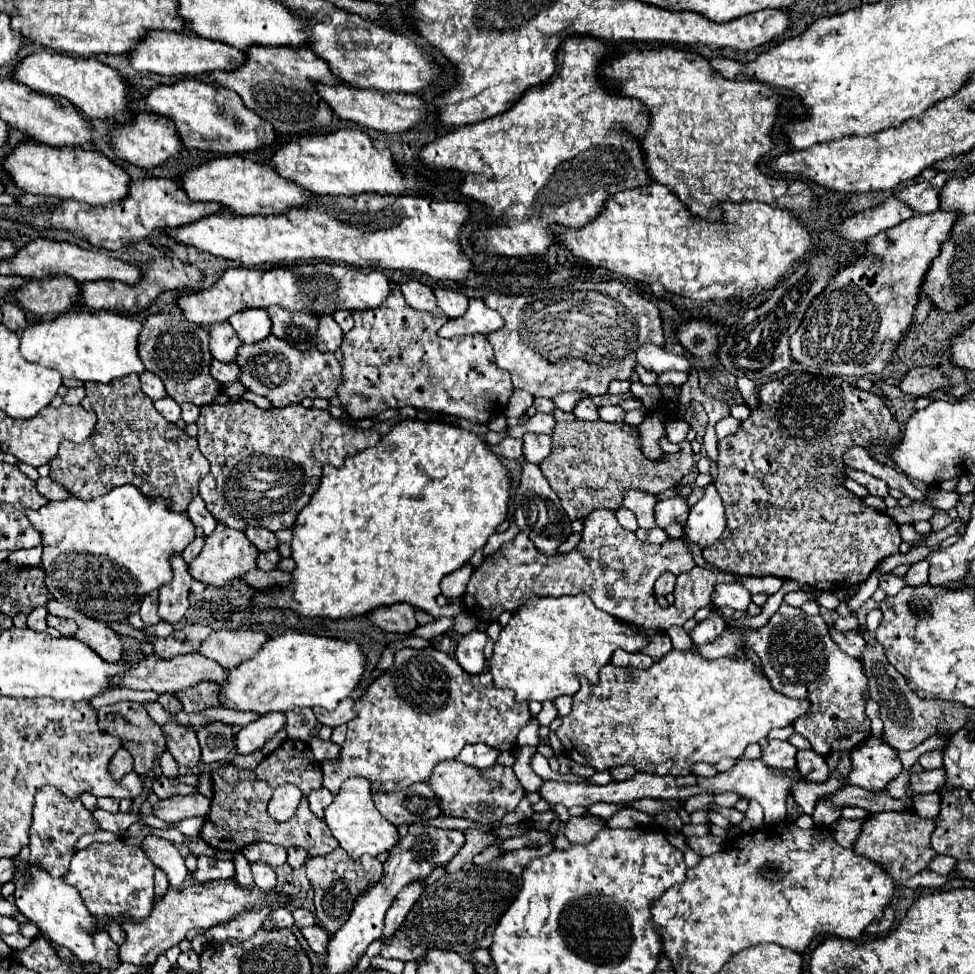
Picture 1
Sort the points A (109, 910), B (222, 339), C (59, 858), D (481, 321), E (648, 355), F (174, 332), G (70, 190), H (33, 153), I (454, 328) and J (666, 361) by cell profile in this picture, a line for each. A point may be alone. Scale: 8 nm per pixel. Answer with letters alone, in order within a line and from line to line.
A
B
C
D I
E J
F
G H

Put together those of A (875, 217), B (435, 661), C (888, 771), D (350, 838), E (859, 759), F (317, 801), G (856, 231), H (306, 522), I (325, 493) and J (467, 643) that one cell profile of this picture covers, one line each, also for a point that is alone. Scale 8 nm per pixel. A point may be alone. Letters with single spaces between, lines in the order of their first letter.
A G
B
C E
D
F
H I
J

